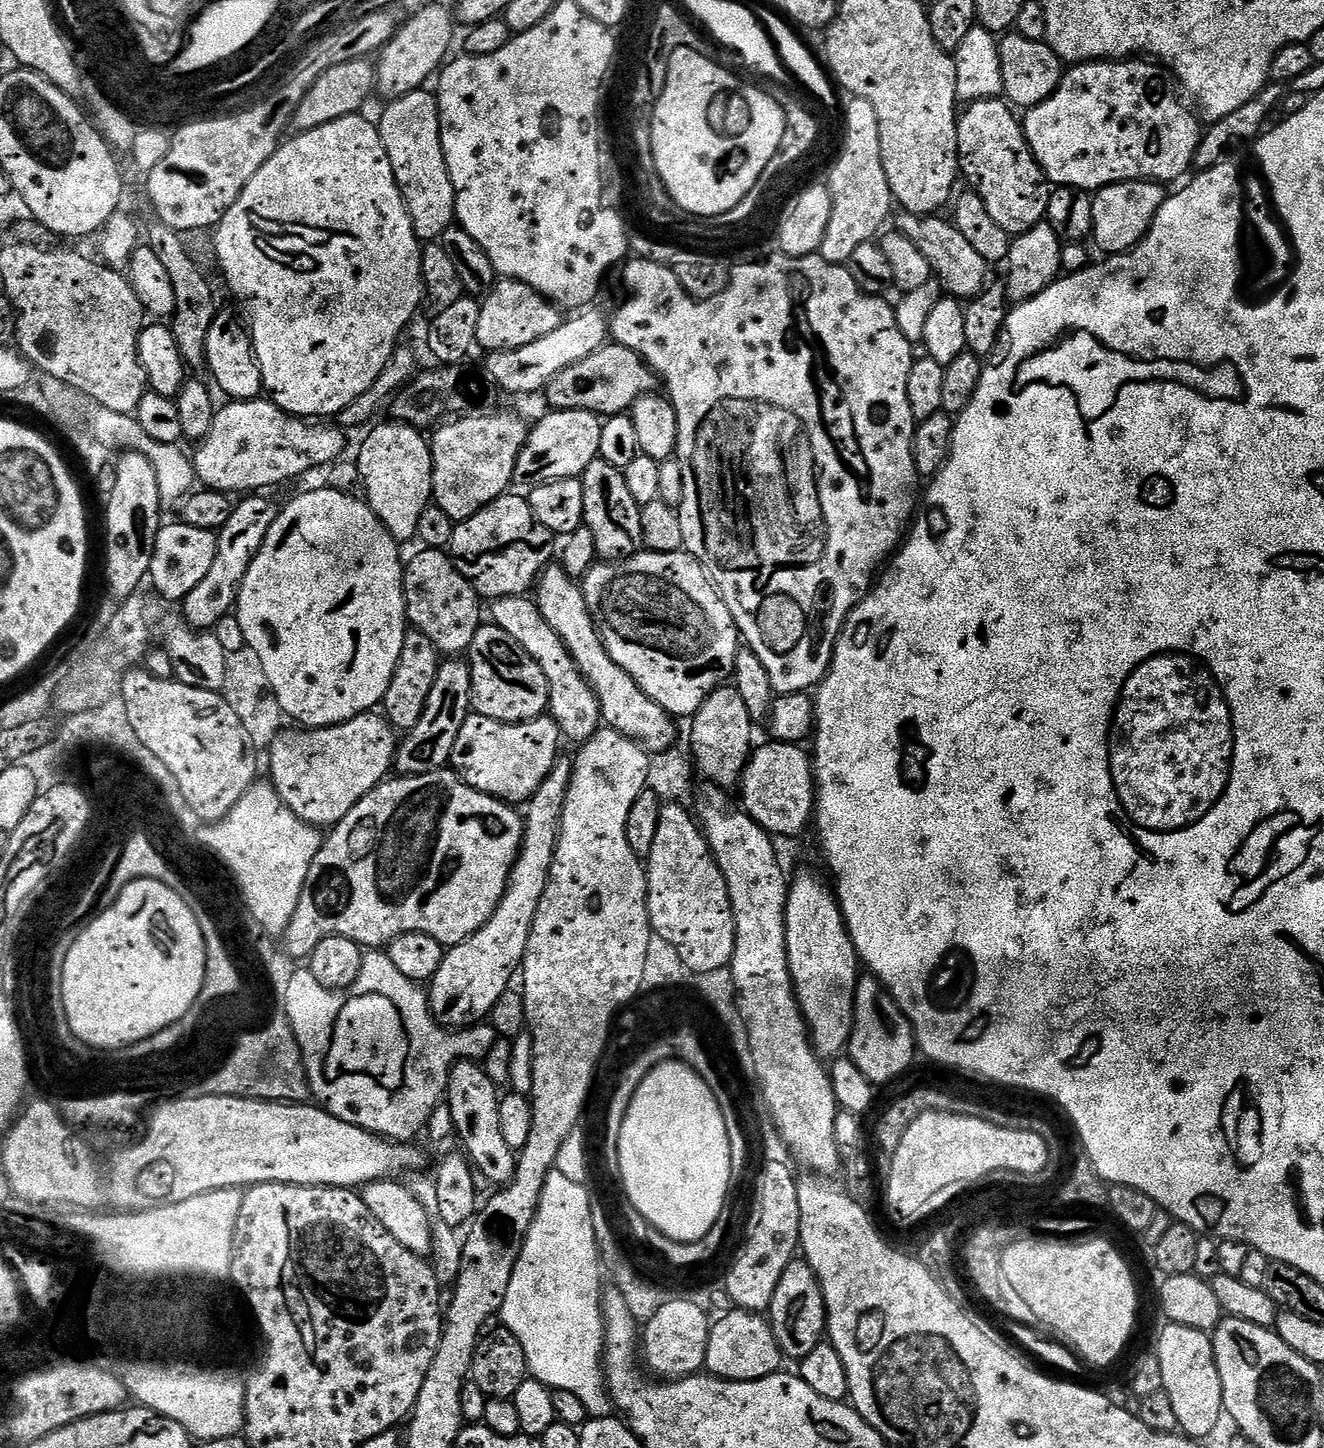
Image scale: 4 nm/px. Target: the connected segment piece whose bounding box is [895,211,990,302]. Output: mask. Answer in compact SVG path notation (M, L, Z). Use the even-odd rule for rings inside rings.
M901 211L899 215L895 217L895 227L906 238L910 238L910 242L914 242L918 250L922 250L926 262L930 262L933 277L939 280L941 289L949 297L967 302L984 291L990 280L990 265L982 258L982 254L978 254L978 250L974 250L974 246L970 246L970 242L966 242L966 238L962 238L951 219L943 220L943 215L940 214L915 216L914 213L905 211Z

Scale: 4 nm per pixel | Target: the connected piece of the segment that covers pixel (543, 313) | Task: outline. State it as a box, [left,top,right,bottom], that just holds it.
[476,278,562,353]

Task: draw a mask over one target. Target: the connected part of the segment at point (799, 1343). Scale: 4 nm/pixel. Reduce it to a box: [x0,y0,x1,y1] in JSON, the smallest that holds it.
[770,1258,828,1362]

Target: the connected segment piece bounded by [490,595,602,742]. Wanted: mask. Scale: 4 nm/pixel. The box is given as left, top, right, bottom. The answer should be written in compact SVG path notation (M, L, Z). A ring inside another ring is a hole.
M527 595L503 596L500 600L491 601L490 607L492 607L491 623L506 630L506 634L510 634L510 638L514 638L514 642L518 642L518 646L522 646L522 650L526 650L526 654L530 654L530 658L534 658L538 666L542 666L542 674L546 674L548 683L548 712L559 726L561 737L565 741L576 740L575 742L590 739L602 724L598 698L591 684L586 682L586 678L578 670L562 638L558 638L550 622L542 618L535 599Z

